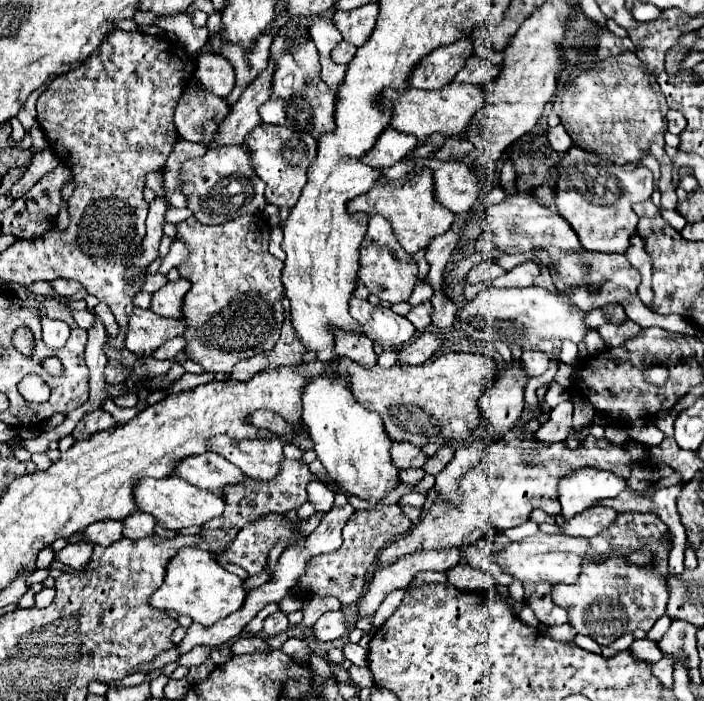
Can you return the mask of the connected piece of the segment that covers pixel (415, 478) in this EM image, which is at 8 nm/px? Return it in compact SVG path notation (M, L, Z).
M406 469L406 471L400 471L400 477L402 477L402 483L404 485L416 485L418 481L422 481L426 473L422 469Z

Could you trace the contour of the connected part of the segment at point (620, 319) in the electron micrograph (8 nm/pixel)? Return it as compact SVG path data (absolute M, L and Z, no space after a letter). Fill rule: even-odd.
M610 303L610 305L604 305L602 309L604 309L604 313L606 313L606 319L608 319L610 323L614 323L614 325L620 325L620 323L624 323L624 321L626 321L626 313L624 313L624 309L622 309L620 305L616 305L616 303Z

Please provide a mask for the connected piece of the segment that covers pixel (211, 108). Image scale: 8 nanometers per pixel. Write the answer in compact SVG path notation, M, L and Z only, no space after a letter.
M208 89L186 93L176 107L174 125L182 139L208 145L218 133L222 119L226 119L226 111L230 111L228 103Z

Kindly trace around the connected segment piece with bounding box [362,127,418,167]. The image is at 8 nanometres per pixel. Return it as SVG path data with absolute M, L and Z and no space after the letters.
M384 129L376 139L376 145L362 155L362 163L370 167L390 167L398 163L406 153L410 153L418 145L418 139L394 129Z

